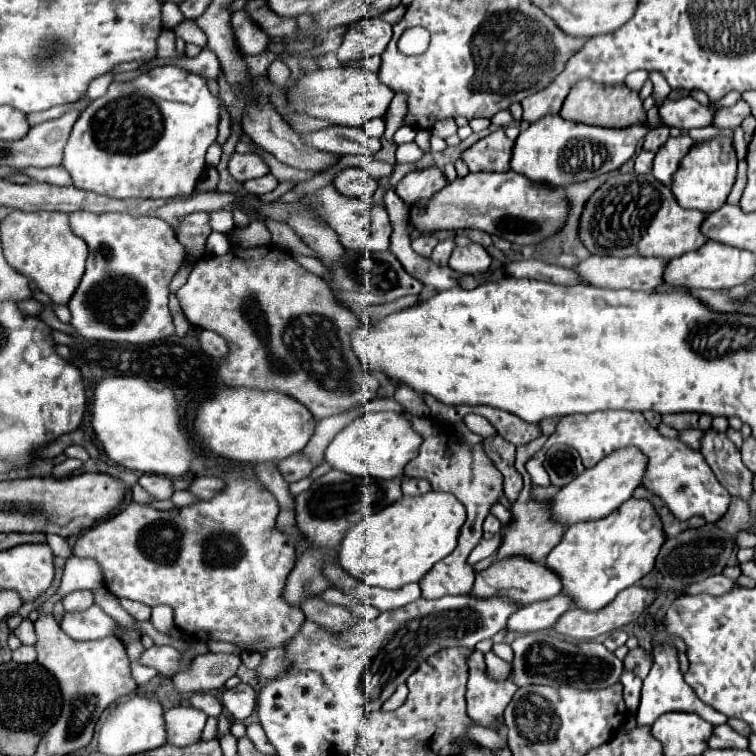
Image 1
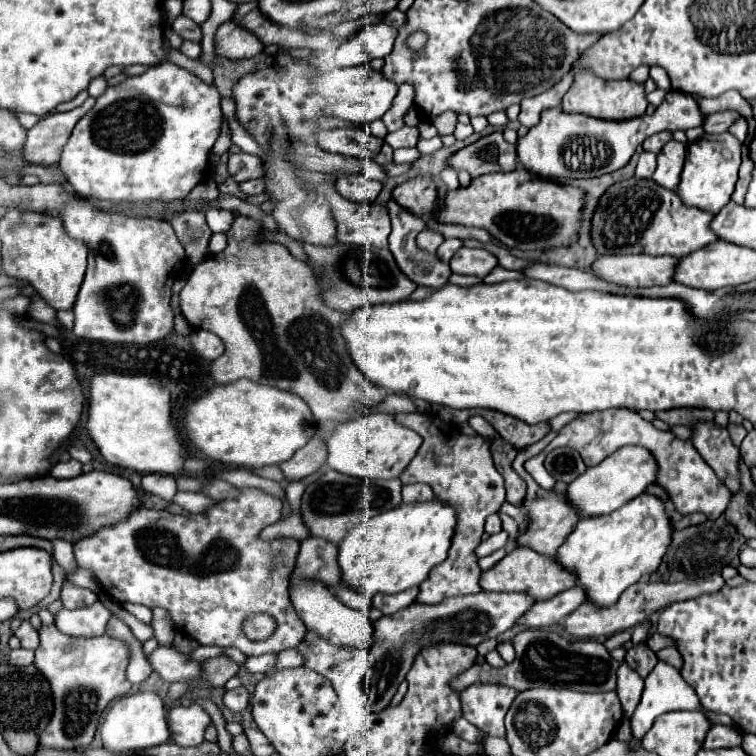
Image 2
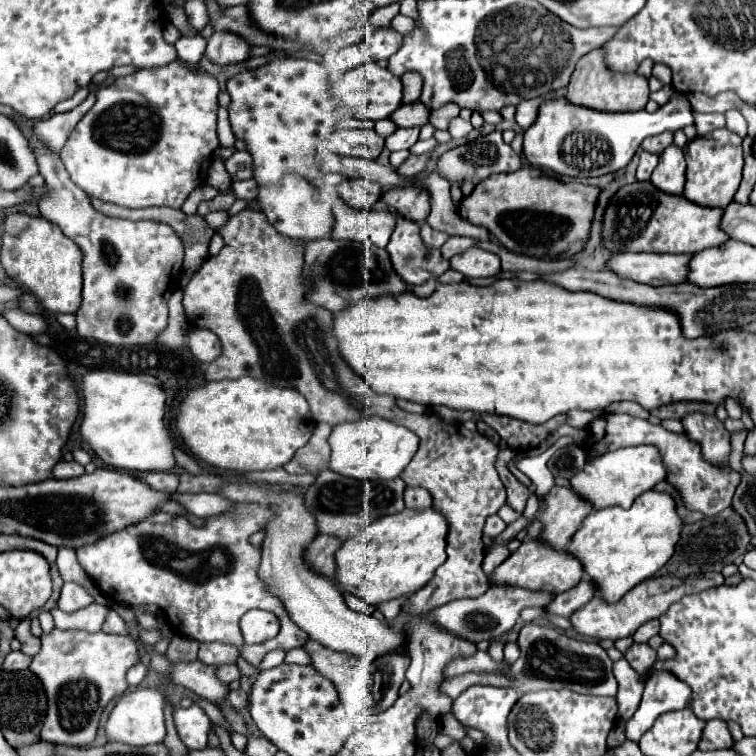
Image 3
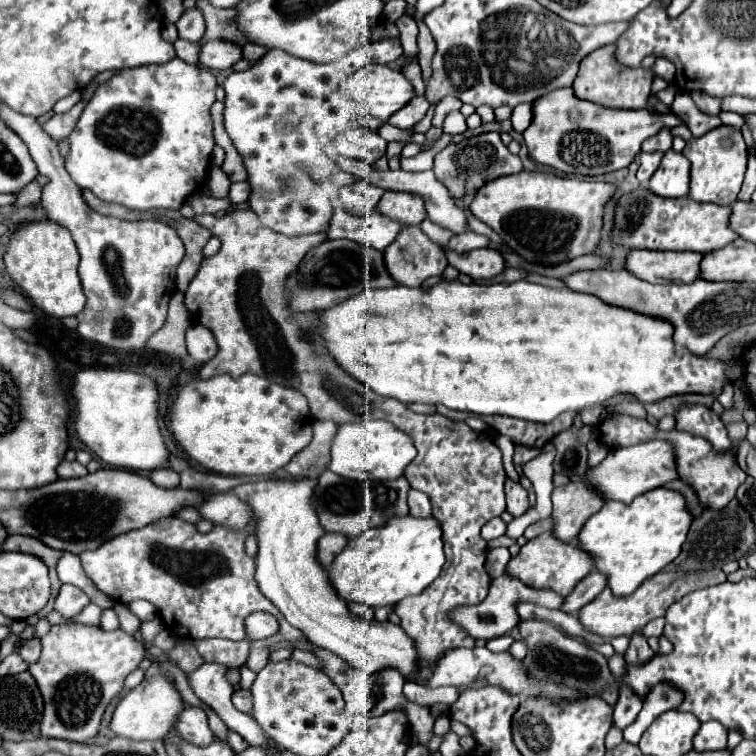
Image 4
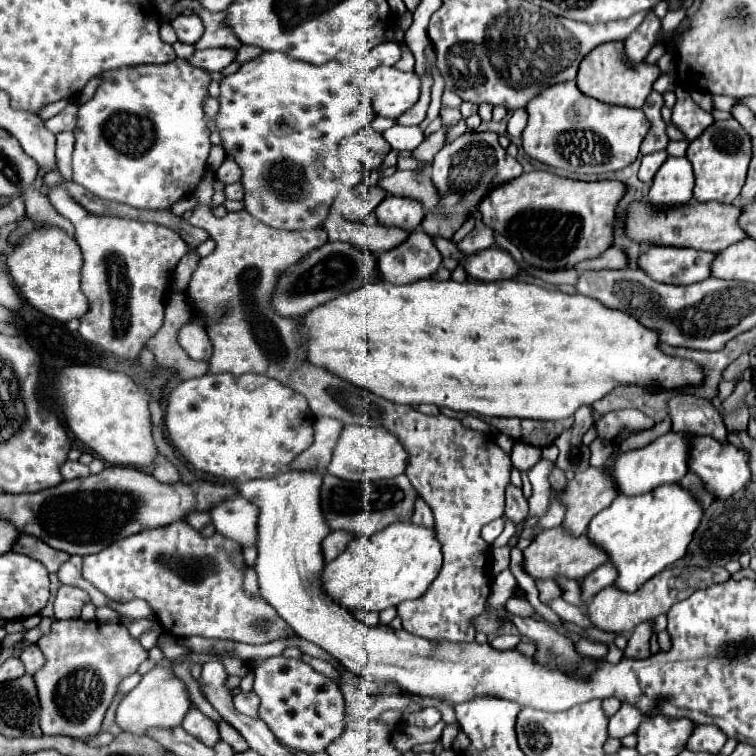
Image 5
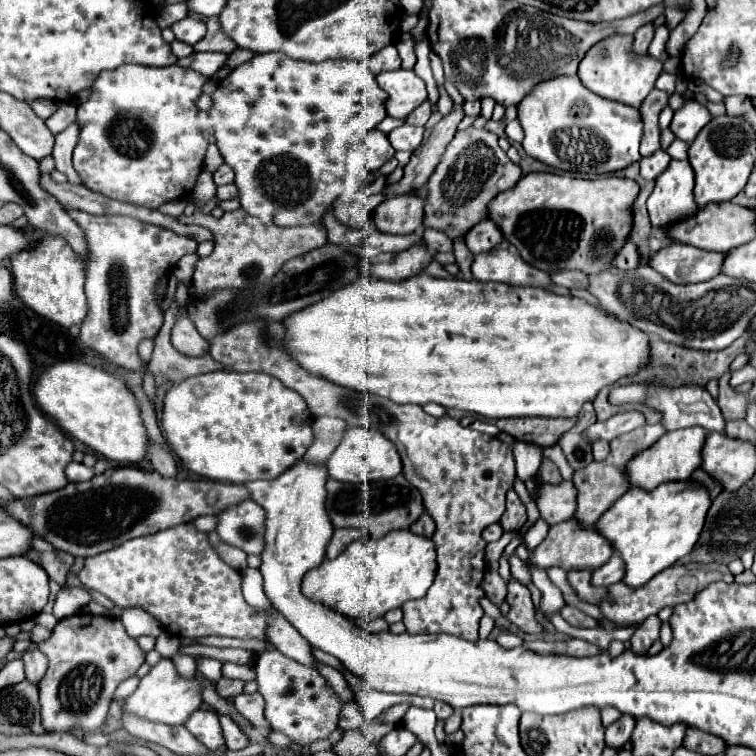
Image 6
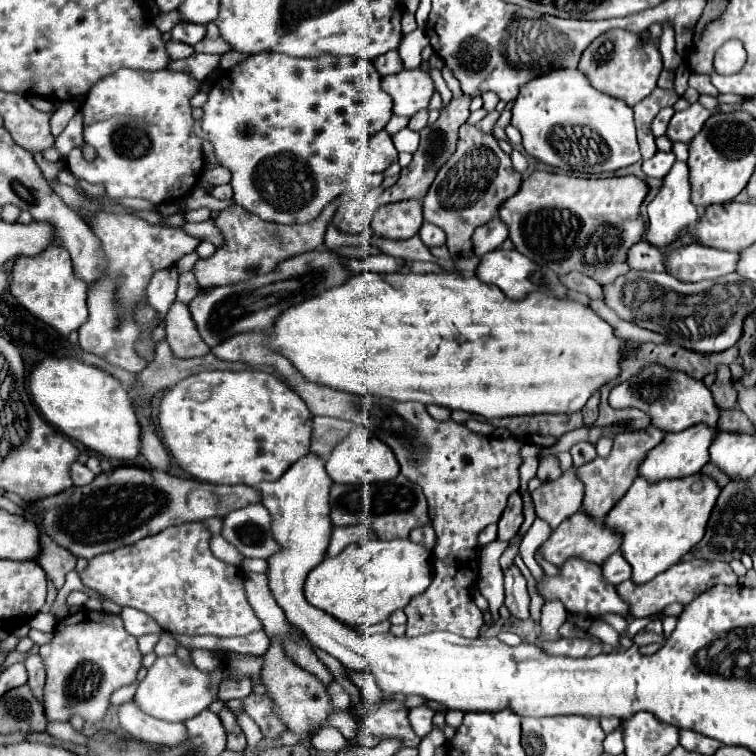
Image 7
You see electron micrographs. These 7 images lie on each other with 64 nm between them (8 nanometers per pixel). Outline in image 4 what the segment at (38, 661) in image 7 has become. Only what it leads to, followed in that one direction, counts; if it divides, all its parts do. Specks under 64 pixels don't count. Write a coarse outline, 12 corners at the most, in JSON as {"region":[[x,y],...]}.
{"region":[[30,638],[22,644],[24,662],[36,664],[40,658],[40,640]]}

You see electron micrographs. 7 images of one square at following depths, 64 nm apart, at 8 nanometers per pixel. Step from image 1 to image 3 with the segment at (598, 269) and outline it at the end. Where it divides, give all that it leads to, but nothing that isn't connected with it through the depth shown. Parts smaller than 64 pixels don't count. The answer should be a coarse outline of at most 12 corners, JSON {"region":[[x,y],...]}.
{"region":[[620,252],[608,266],[650,286],[688,280],[692,254]]}

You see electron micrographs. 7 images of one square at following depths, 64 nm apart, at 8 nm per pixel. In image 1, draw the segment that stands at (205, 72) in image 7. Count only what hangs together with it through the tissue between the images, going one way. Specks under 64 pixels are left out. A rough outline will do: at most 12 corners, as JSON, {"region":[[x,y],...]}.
{"region":[[244,10],[232,14],[232,30],[242,56],[266,50],[268,36]]}

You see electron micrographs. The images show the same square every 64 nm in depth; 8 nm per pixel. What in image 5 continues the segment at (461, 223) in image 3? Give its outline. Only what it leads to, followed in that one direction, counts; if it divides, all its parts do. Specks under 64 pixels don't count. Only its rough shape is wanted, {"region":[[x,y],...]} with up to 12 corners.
{"region":[[396,172],[378,186],[392,196],[436,208],[436,188],[428,174]]}

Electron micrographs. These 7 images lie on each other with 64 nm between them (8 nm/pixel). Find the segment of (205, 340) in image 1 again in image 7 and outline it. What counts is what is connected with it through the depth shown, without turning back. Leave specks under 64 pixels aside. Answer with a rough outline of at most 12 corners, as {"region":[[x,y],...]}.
{"region":[[188,304],[166,314],[166,342],[176,358],[210,352],[192,322]]}

